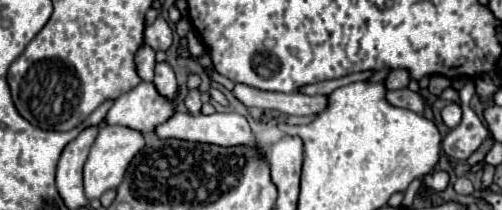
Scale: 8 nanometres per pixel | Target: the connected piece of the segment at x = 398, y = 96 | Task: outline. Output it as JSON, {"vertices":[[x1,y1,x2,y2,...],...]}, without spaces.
{"vertices":[[398,89,398,91,388,91,386,93,386,101,394,107,404,107,410,109,414,113,422,113,424,109,424,101,420,97,420,93,412,93,408,89]]}

